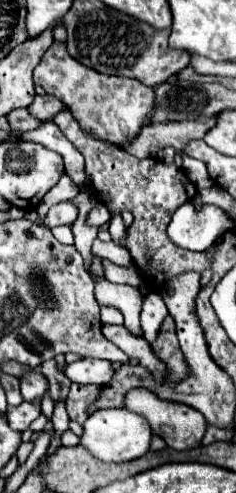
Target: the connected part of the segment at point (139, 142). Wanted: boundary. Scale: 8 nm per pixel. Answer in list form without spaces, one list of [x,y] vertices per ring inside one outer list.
[[[203,117],[199,121],[179,121],[179,123],[169,121],[169,123],[145,125],[133,139],[125,141],[121,149],[139,159],[155,157],[157,151],[163,147],[183,149],[183,145],[189,139],[201,139],[207,133],[207,129],[211,129],[211,123],[215,123],[215,117]]]

